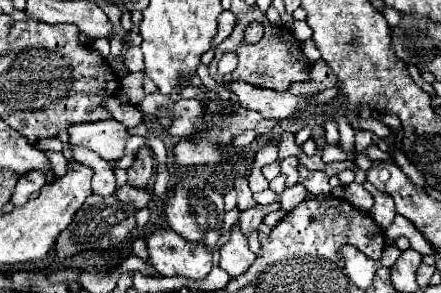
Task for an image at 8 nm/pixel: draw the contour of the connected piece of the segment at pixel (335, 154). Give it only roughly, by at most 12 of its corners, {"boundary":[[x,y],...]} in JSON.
{"boundary":[[328,145],[322,151],[324,163],[354,161],[354,155],[346,155],[340,145]]}

